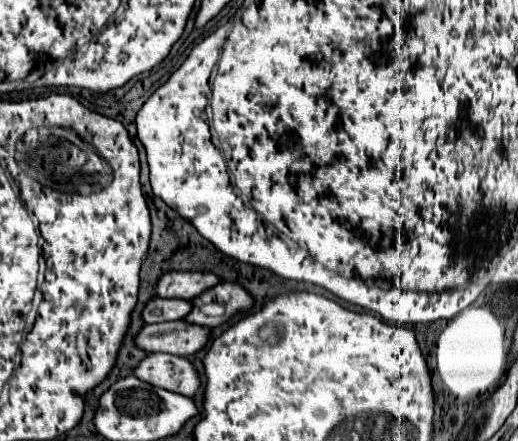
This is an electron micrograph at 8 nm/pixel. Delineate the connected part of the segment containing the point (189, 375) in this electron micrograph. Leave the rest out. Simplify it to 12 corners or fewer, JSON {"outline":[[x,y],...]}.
{"outline":[[153,353],[133,375],[193,397],[199,377],[185,357]]}

